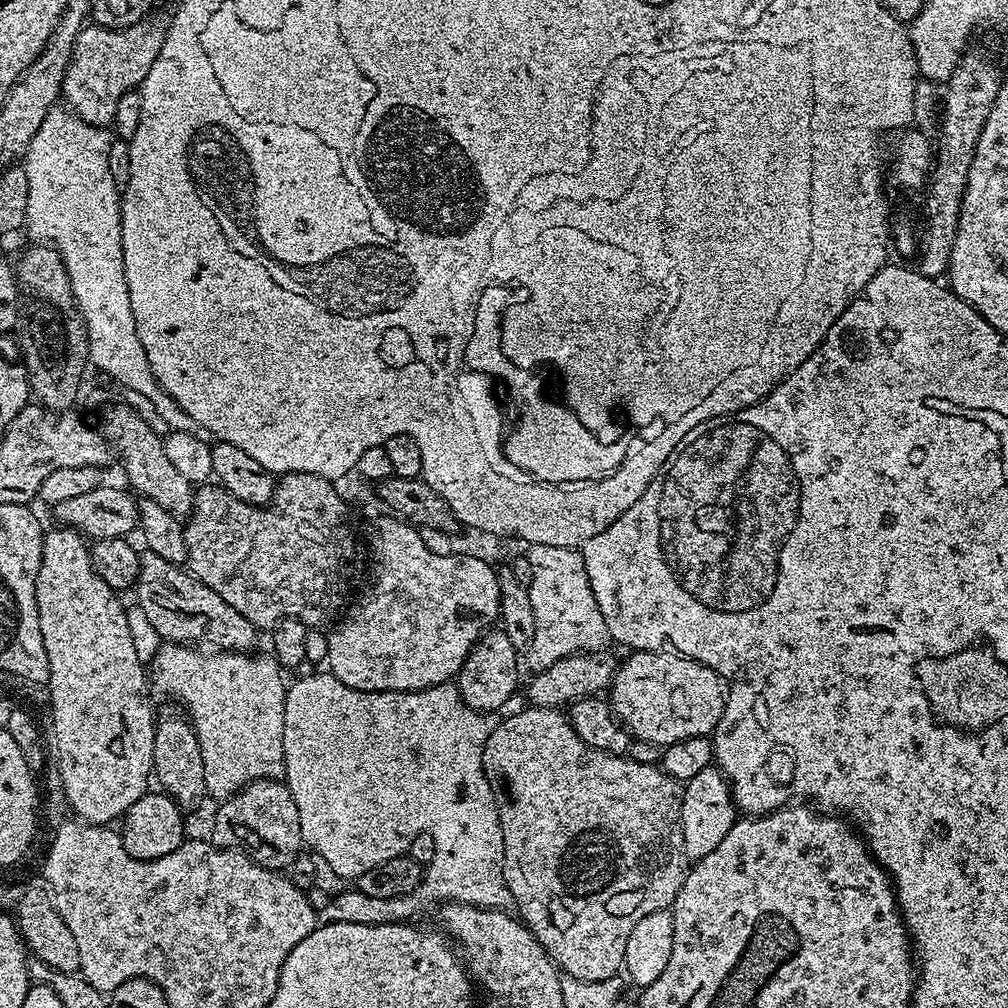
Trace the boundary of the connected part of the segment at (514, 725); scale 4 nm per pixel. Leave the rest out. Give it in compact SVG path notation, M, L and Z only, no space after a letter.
M524 706L521 712L516 712L513 716L506 717L505 720L501 719L497 723L495 730L490 734L490 738L486 738L486 746L484 747L484 773L492 787L492 793L496 799L496 809L500 815L502 838L504 839L504 877L506 878L506 886L510 886L512 902L519 919L528 925L528 929L534 934L536 941L544 947L546 954L552 959L552 963L556 965L557 969L564 976L573 976L586 982L602 982L603 980L613 979L617 975L616 971L619 973L623 969L624 955L626 954L626 938L630 938L630 930L634 930L634 926L638 926L638 921L646 918L646 914L654 914L655 912L671 909L674 898L684 881L686 871L684 831L682 830L682 794L684 793L684 784L673 778L670 774L666 774L664 769L657 765L634 762L633 760L627 760L624 755L615 756L614 754L606 754L602 750L594 750L590 746L586 746L586 742L582 742L582 738L578 738L578 734L572 729L569 717L561 709L534 708L531 706Z

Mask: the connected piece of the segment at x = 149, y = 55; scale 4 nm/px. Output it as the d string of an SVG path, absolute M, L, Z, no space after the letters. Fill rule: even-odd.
M145 18L134 26L122 30L100 28L97 24L89 23L80 31L74 42L70 66L66 70L62 100L75 116L82 118L82 122L99 128L111 125L114 110L118 110L118 101L122 99L122 94L139 89L146 74L150 74L150 66L154 66L154 58L158 58L158 50L162 50L162 42L168 33L167 23L163 19L161 21L152 19Z

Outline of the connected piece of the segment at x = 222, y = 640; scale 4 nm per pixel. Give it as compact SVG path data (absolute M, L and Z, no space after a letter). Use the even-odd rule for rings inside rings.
M145 551L140 557L140 573L134 585L138 594L138 612L148 619L148 624L161 637L164 642L173 644L187 644L189 646L211 646L222 652L248 652L256 644L258 630L222 594L214 594L210 586L206 586L188 571L187 567L166 562L166 558L158 558L158 554Z

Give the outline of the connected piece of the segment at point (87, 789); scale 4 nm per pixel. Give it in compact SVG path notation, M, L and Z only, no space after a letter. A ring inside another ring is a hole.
M63 526L55 527L56 528L52 529L49 527L47 531L45 531L44 541L42 542L42 562L38 566L38 578L36 579L36 605L38 606L38 626L42 626L42 642L46 646L46 658L48 659L48 682L46 685L46 691L48 691L48 700L52 703L52 732L56 735L56 756L60 759L58 773L61 776L62 786L65 790L65 797L68 799L69 809L71 809L79 819L83 820L85 824L102 824L108 826L113 822L119 821L124 813L130 810L130 806L134 806L134 802L138 802L138 798L142 798L145 792L149 791L150 781L154 776L152 771L152 759L154 758L154 734L156 733L157 713L155 711L152 712L152 700L148 697L148 692L150 693L150 680L146 675L146 664L145 661L144 664L140 661L140 652L136 649L136 640L132 637L131 626L128 625L129 613L122 607L122 605L120 605L120 597L117 589L111 588L111 586L96 573L96 568L92 565L92 554L89 541L73 528L66 528Z

